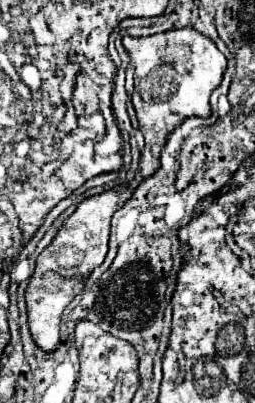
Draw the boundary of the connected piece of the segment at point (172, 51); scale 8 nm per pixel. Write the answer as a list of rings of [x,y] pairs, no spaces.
[[[195,28],[169,30],[147,38],[123,36],[123,46],[135,66],[135,92],[133,106],[139,118],[139,128],[145,136],[145,148],[141,152],[139,172],[141,178],[151,176],[159,168],[159,154],[167,142],[167,136],[191,116],[211,116],[209,96],[221,84],[227,70],[227,58],[215,42]]]

